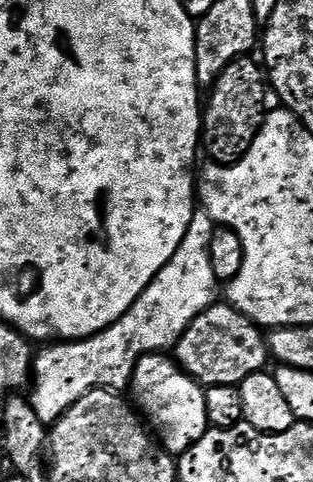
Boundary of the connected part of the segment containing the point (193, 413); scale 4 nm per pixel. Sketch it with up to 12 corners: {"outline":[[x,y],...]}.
{"outline":[[170,356],[142,357],[129,393],[168,453],[209,422],[204,386]]}

